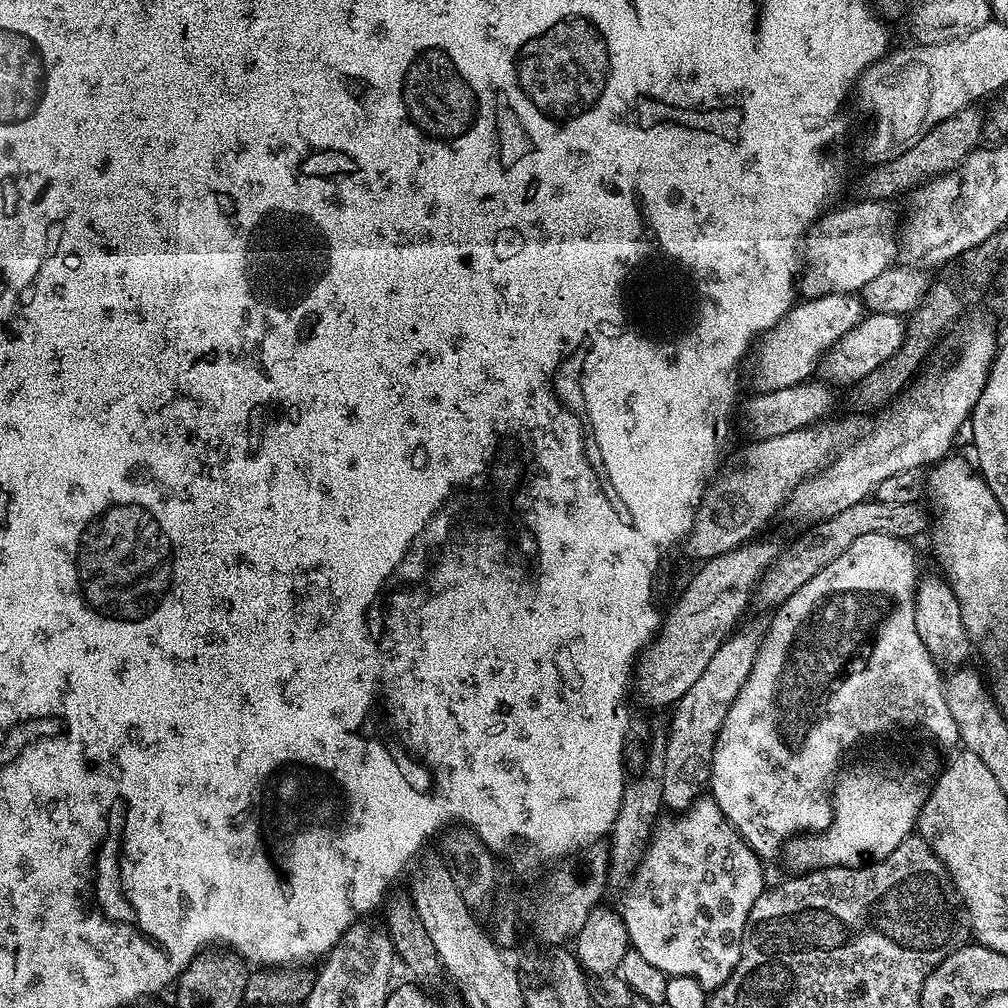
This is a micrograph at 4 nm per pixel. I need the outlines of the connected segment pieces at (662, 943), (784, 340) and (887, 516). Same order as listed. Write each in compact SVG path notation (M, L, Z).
M711 795L701 796L685 812L673 815L671 818L673 820L661 819L653 828L652 836L648 839L648 845L644 847L640 864L636 867L632 879L628 881L623 889L623 892L625 892L622 915L624 925L628 931L628 943L632 950L639 952L651 966L657 967L667 977L689 976L696 979L705 990L715 990L722 987L726 982L726 978L730 978L734 966L738 966L738 958L742 954L742 934L746 922L750 918L750 910L754 906L754 902L758 902L758 898L766 890L766 883L764 884L765 865L760 857L756 855L756 851L738 834L738 830L734 825L724 817L722 810L718 810L718 806Z
M832 292L829 296L805 299L793 305L776 327L764 333L758 341L756 384L760 392L777 392L786 386L802 384L817 371L818 365L842 337L847 335L865 315L859 295L851 292Z
M869 498L834 514L829 520L813 523L809 527L812 529L805 536L794 541L789 548L785 547L774 563L766 569L760 583L756 585L755 603L760 603L762 607L770 610L777 609L795 592L802 590L802 586L806 586L806 582L810 582L810 578L814 578L818 570L826 570L826 566L830 566L830 562L838 558L838 554L850 550L851 544L865 534L890 534L892 538L907 541L911 541L912 536L922 535L923 532L925 535L930 528L930 512L927 507L920 507L919 503L885 503Z

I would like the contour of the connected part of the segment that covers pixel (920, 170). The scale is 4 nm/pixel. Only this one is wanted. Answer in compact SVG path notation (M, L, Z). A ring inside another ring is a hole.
M973 106L963 108L958 114L938 122L938 126L931 128L925 136L906 154L898 154L898 158L888 160L884 164L872 164L860 184L859 195L865 200L895 201L895 196L911 193L914 189L932 180L935 176L946 174L954 170L974 149L981 147L984 134L984 116L981 109Z

